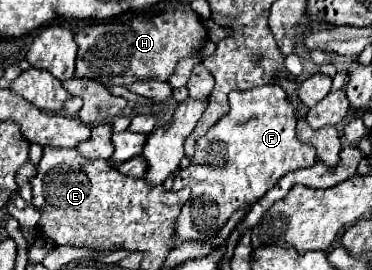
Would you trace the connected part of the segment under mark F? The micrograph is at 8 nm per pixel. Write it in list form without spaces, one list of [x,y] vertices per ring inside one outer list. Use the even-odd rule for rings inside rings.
[[[264,84],[252,90],[244,92],[230,92],[230,112],[214,124],[206,136],[202,136],[196,142],[196,154],[190,160],[190,166],[186,170],[180,170],[174,176],[174,186],[172,190],[182,190],[186,186],[192,188],[190,198],[182,206],[182,212],[174,224],[174,236],[176,244],[182,242],[204,242],[216,236],[220,228],[230,220],[230,216],[238,208],[250,208],[258,198],[262,198],[284,174],[290,170],[300,170],[316,164],[316,150],[308,144],[302,144],[296,140],[296,114],[290,102],[286,100],[286,94],[280,86],[274,84]]]

